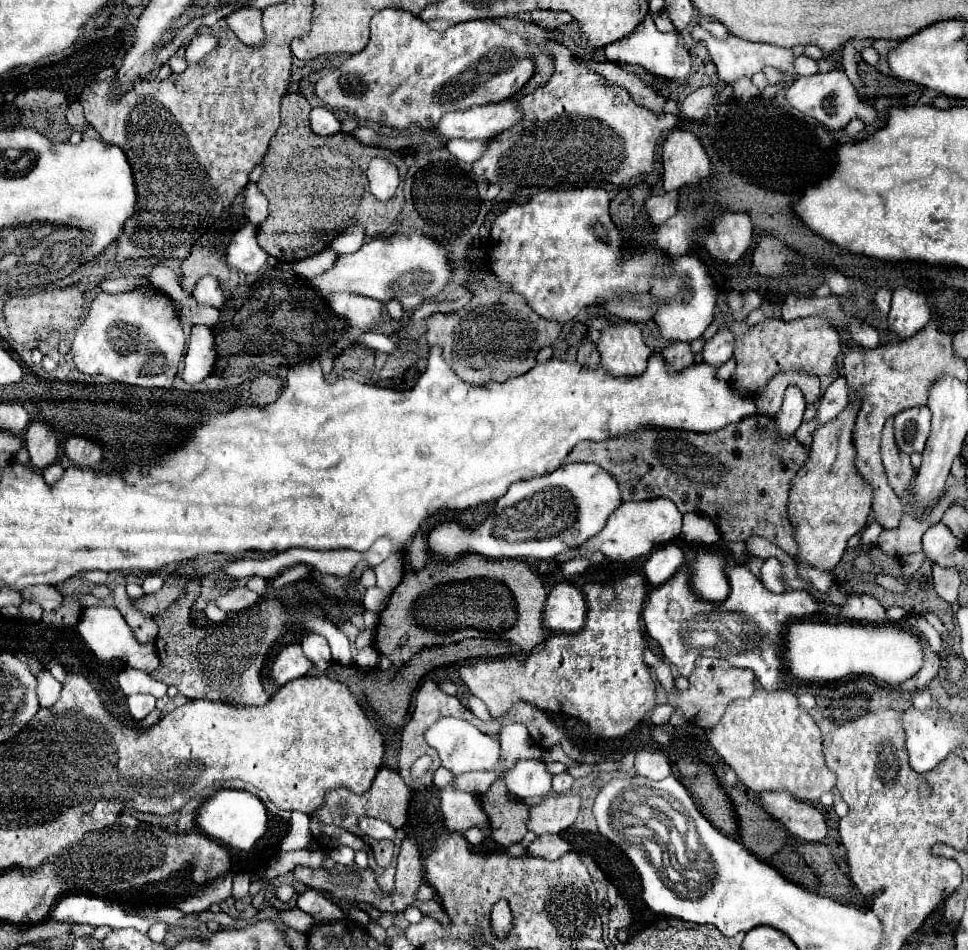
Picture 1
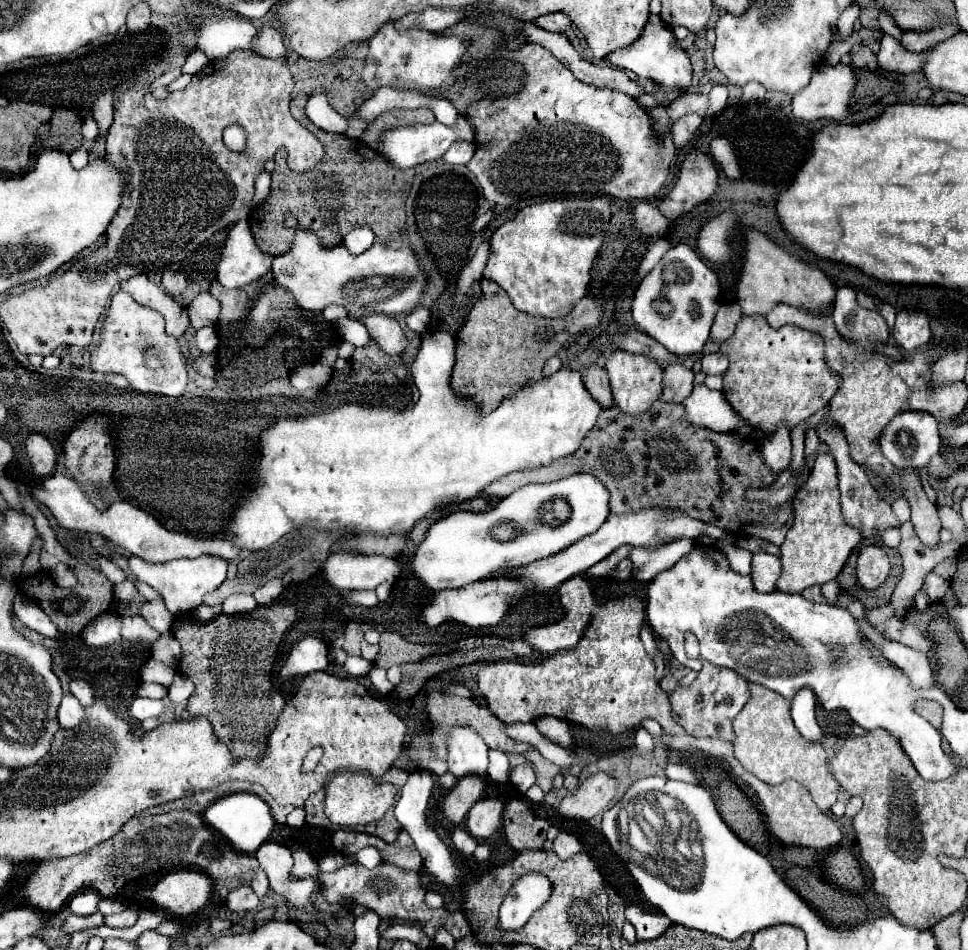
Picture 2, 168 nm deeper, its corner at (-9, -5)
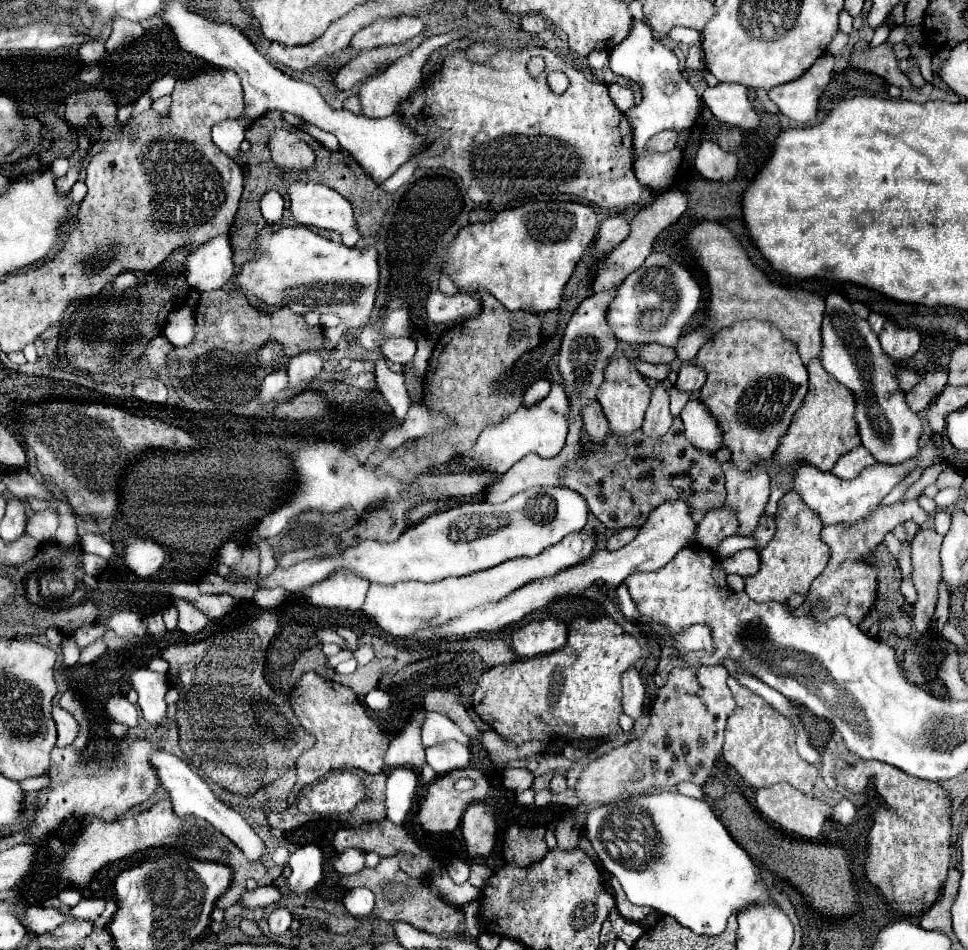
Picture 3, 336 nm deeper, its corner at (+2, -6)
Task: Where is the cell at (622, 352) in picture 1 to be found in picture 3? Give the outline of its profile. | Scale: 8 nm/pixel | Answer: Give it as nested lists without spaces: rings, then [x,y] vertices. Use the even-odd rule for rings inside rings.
[[[616,356],[610,360],[610,364],[604,372],[604,384],[600,388],[598,402],[610,424],[610,432],[614,432],[618,436],[630,436],[632,432],[636,432],[642,426],[644,412],[650,402],[650,388],[626,356]]]

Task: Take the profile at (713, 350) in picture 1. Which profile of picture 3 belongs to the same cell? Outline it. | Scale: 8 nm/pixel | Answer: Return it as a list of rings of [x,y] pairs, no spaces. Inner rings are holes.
[[[682,364],[682,368],[678,370],[678,380],[674,386],[678,390],[690,394],[690,392],[704,386],[704,372],[700,368],[696,368],[694,364]]]

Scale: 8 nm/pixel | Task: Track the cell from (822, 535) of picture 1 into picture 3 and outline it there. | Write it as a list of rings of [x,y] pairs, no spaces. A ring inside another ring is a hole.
[[[786,492],[778,502],[774,538],[760,550],[760,570],[744,578],[744,592],[754,602],[786,602],[790,594],[806,596],[812,580],[826,568],[828,546],[820,540],[822,524],[816,514],[800,502],[796,492]]]

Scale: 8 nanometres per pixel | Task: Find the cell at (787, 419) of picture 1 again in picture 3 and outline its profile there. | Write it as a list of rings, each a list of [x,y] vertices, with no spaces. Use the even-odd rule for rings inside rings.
[[[730,462],[722,464],[722,470],[726,474],[726,502],[724,506],[728,506],[730,510],[736,512],[736,520],[738,520],[738,536],[752,536],[754,530],[758,528],[760,516],[764,514],[766,502],[768,502],[768,494],[770,494],[770,474],[762,468],[754,468],[750,472],[740,472],[736,466],[732,466]]]

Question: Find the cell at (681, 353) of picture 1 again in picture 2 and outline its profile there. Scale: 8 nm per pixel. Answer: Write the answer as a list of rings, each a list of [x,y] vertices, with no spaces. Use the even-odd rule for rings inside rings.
[[[673,361],[667,365],[663,373],[663,393],[661,397],[669,403],[683,403],[687,395],[691,395],[695,373],[693,369],[683,367],[681,361]]]

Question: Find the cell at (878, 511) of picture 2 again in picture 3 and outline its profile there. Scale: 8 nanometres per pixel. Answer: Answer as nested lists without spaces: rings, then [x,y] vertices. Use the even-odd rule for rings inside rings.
[[[904,500],[888,508],[882,506],[880,510],[876,510],[876,514],[864,520],[864,524],[824,526],[820,538],[830,548],[830,560],[824,572],[810,586],[810,592],[808,592],[810,612],[808,614],[818,622],[830,620],[834,616],[846,616],[848,620],[852,620],[852,624],[858,626],[862,618],[868,616],[870,608],[876,602],[876,568],[868,564],[864,558],[872,556],[874,548],[884,540],[884,534],[894,530],[894,526],[898,526],[900,522],[914,520],[916,524],[922,526],[928,522],[928,518],[930,516],[918,506],[918,500]]]

